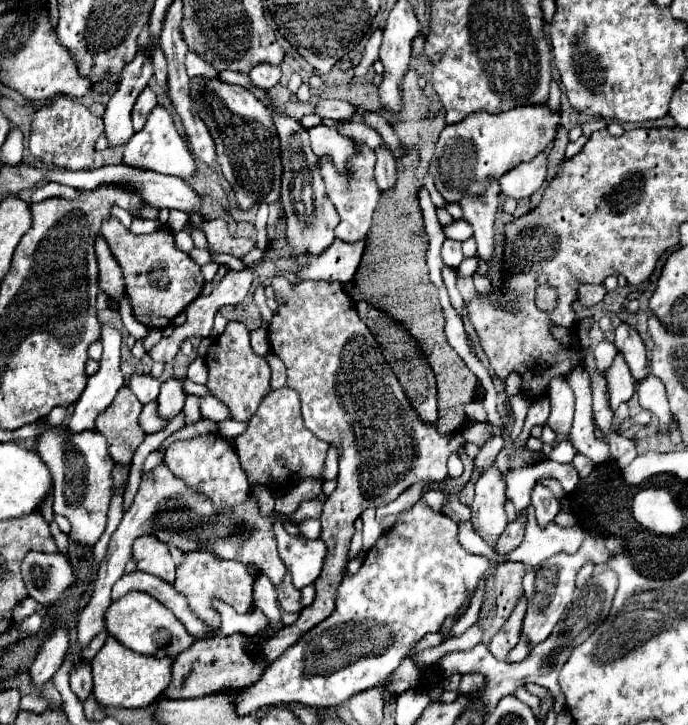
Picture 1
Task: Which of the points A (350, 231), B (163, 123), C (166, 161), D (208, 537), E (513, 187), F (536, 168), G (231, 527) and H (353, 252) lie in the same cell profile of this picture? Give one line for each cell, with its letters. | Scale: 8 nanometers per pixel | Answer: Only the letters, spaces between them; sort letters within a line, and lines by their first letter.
A
B C
D G
E F
H

